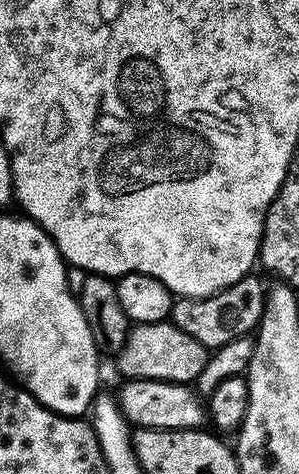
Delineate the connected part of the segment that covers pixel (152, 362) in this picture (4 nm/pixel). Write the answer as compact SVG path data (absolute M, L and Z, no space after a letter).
M172 321L164 323L139 323L129 328L129 335L122 351L116 355L118 371L123 380L155 379L165 383L193 384L200 377L208 358L208 349L188 337Z

